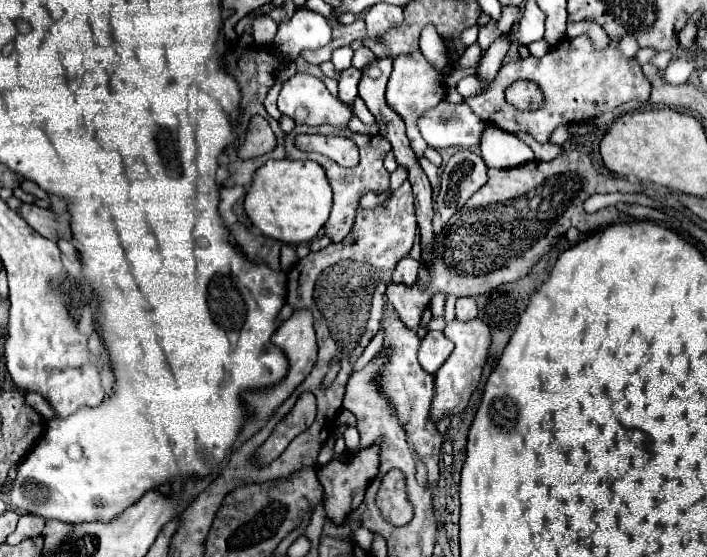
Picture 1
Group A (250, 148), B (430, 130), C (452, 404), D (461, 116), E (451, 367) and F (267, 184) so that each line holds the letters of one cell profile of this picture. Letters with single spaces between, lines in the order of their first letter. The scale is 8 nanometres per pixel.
A
B D
C E
F

